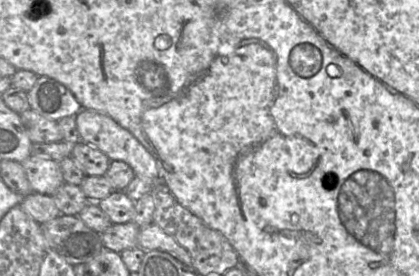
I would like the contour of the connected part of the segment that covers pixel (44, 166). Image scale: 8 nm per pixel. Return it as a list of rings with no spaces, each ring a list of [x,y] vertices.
[[[31,155],[20,163],[25,169],[33,193],[53,195],[65,183],[58,161]]]

